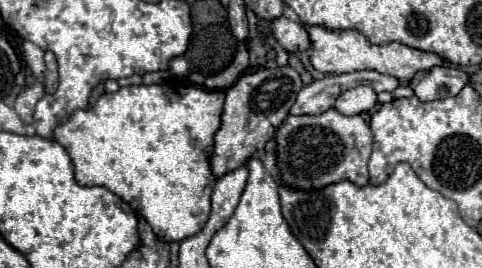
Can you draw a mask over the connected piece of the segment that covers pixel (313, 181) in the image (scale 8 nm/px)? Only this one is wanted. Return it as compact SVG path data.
M334 108L318 116L288 116L274 140L282 184L302 190L324 188L340 180L350 180L358 186L368 184L366 166L372 152L372 132L362 116L344 116Z

